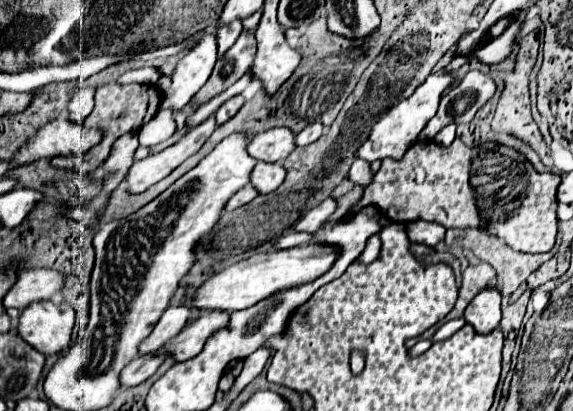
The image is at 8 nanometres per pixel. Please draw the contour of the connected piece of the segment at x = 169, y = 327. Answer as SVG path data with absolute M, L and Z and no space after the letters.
M182 285L178 287L178 291L174 293L172 301L170 301L170 307L162 313L160 321L156 323L154 331L148 335L148 339L142 341L142 347L140 347L140 355L144 353L154 353L158 347L162 347L166 341L170 341L174 335L178 335L182 331L182 327L186 325L188 321L188 315L190 315L190 307L188 307L188 295L186 295L186 287L188 285Z

